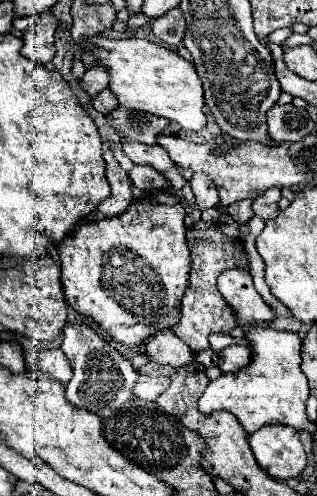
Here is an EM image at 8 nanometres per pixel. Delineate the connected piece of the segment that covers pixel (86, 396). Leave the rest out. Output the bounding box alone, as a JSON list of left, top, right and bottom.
[61,324,139,418]

